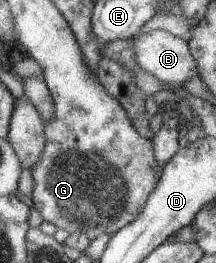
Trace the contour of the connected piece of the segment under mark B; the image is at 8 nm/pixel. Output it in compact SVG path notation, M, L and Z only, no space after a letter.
M154 29L143 35L138 32L134 38L133 49L138 64L158 80L166 82L166 84L183 86L186 80L199 77L199 64L191 53L189 41L174 36L170 31L164 29Z

